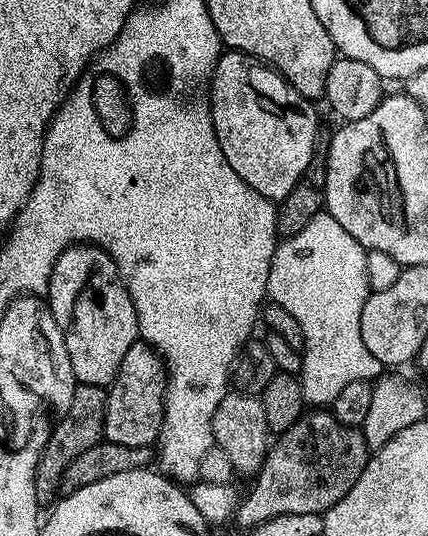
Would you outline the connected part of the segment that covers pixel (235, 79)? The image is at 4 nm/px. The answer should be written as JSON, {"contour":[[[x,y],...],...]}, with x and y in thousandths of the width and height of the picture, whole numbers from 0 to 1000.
{"contour":[[[521,97],[486,160],[491,213],[533,312],[629,375],[659,375],[710,326],[748,239],[727,183],[703,181],[657,136],[575,99]]]}

